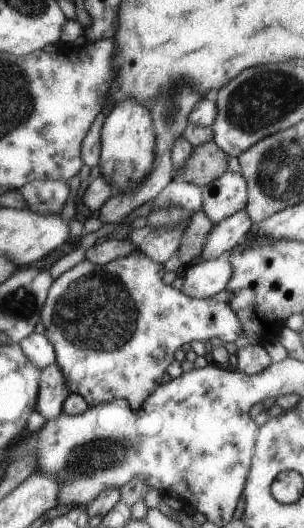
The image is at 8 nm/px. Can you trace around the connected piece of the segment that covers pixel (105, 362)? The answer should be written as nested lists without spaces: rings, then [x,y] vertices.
[[[136,248],[132,254],[124,256],[124,258],[116,258],[111,262],[106,262],[104,266],[100,264],[92,264],[85,260],[80,262],[66,271],[56,280],[53,280],[53,284],[50,286],[46,301],[41,309],[41,323],[46,328],[45,336],[52,342],[56,352],[56,364],[62,368],[64,372],[64,378],[68,382],[68,388],[70,393],[80,394],[88,404],[98,405],[105,401],[114,400],[114,398],[125,399],[130,402],[130,407],[138,409],[142,406],[142,402],[154,392],[154,388],[158,388],[163,382],[162,377],[164,372],[167,372],[170,363],[175,360],[174,353],[182,347],[183,344],[191,344],[194,340],[198,340],[202,343],[208,343],[210,338],[219,338],[222,343],[235,342],[242,336],[244,328],[242,328],[242,322],[238,318],[238,314],[232,310],[232,306],[226,302],[216,302],[209,298],[191,298],[182,292],[181,289],[176,289],[171,285],[168,286],[162,281],[165,274],[164,264],[158,264],[154,262],[152,258],[148,258],[142,250]]]

